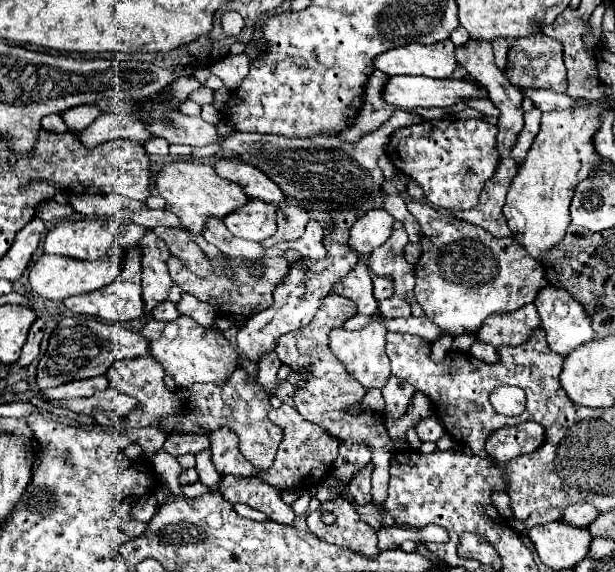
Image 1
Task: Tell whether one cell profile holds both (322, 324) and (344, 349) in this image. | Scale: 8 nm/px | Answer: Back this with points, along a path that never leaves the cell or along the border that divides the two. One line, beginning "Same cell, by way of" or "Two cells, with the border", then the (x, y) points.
Two cells, with the border (343, 329), (336, 328), (329, 333), (329, 345), (336, 358), (339, 358), (340, 362), (346, 365), (348, 372), (353, 376)

